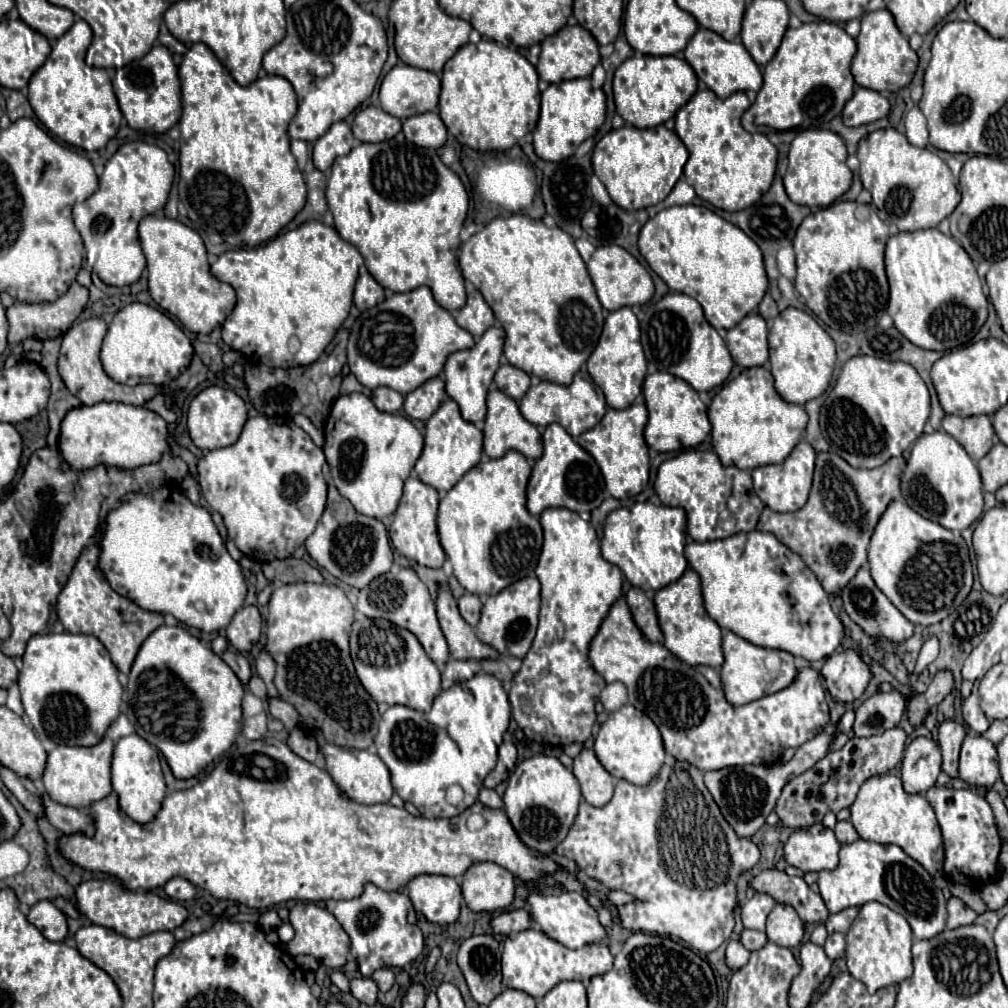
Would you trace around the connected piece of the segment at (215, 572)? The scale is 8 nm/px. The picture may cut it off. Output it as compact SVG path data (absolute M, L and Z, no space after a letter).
M166 485L154 493L130 493L118 509L108 513L100 541L98 567L118 595L134 601L146 611L172 613L184 625L206 633L224 629L246 599L242 569L226 551L212 515L202 505L194 505L180 489L170 489Z

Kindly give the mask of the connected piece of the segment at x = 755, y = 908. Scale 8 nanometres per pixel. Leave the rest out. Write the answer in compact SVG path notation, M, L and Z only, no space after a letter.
M756 893L740 909L744 927L746 929L754 929L754 931L764 931L766 917L772 911L774 905L776 905L776 901L772 897L766 897L766 893Z

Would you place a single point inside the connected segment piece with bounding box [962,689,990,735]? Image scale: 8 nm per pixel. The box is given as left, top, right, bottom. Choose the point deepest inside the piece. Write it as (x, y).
(975, 719)

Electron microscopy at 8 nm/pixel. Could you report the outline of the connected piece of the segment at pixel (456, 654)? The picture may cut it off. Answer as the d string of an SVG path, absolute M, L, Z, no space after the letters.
M450 591L438 593L436 609L438 609L438 621L448 641L452 659L460 659L460 661L498 659L500 653L490 645L478 641L478 637L474 635L474 629L462 619L462 615L458 613L457 600L452 597Z

